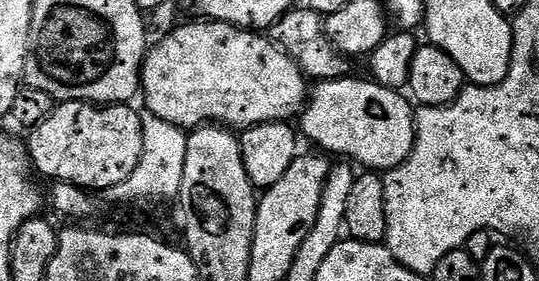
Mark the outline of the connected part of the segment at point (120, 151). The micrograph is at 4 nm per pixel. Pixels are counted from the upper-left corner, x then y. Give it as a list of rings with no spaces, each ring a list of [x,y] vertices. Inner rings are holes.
[[[63,101],[41,125],[30,128],[29,158],[36,172],[57,183],[72,183],[92,193],[129,178],[142,155],[142,121],[131,105]]]

